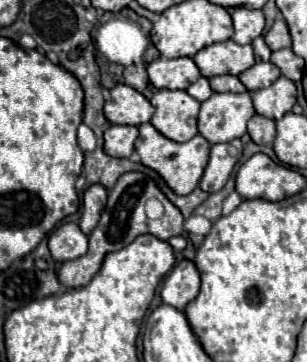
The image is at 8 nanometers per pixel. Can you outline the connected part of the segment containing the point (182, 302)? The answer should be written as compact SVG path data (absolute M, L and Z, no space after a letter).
M181 261L163 281L161 299L163 303L185 311L185 307L197 297L199 293L199 273L193 261Z

